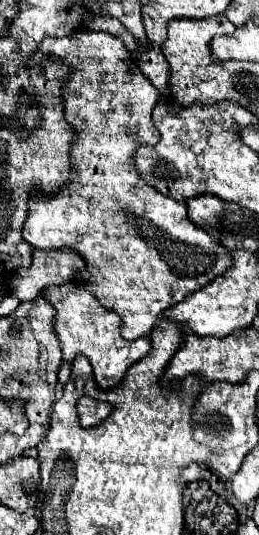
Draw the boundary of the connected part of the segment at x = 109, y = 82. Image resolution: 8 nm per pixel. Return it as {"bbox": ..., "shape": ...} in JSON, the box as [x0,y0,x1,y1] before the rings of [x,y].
{"bbox":[22,30,232,340],"shape":[[[78,30],[70,36],[64,36],[64,38],[46,38],[42,42],[42,48],[36,52],[34,60],[32,62],[40,62],[42,56],[56,56],[64,62],[70,64],[72,68],[72,78],[64,84],[64,90],[62,90],[62,96],[66,98],[66,120],[74,126],[74,130],[78,132],[78,138],[76,138],[76,144],[72,146],[72,166],[76,168],[78,176],[64,188],[60,190],[56,196],[52,198],[32,198],[30,200],[30,214],[28,214],[28,220],[22,228],[22,236],[26,242],[30,242],[34,248],[42,248],[42,250],[54,250],[54,248],[72,248],[76,250],[82,258],[86,258],[86,266],[88,266],[88,274],[90,278],[86,278],[82,284],[86,290],[92,292],[92,296],[96,296],[100,300],[100,304],[106,308],[106,310],[112,310],[116,312],[120,318],[122,318],[122,336],[126,340],[136,340],[140,336],[148,336],[150,334],[150,328],[156,324],[156,316],[160,316],[166,308],[172,308],[174,304],[178,304],[180,300],[184,300],[188,294],[196,292],[198,288],[204,288],[206,284],[210,284],[216,276],[220,276],[226,268],[230,268],[230,262],[232,262],[232,256],[226,248],[222,248],[220,244],[216,244],[216,240],[212,236],[208,236],[206,232],[202,232],[200,228],[196,228],[188,216],[186,216],[186,206],[182,206],[180,202],[176,202],[174,198],[168,198],[164,194],[160,194],[156,188],[152,188],[152,184],[148,184],[146,180],[142,180],[142,174],[138,172],[136,164],[134,164],[134,154],[140,146],[154,146],[158,144],[158,130],[152,122],[152,110],[154,106],[158,104],[158,92],[156,88],[152,86],[152,82],[138,70],[132,66],[130,62],[130,52],[128,48],[122,44],[120,38],[108,34],[108,32],[90,32],[90,30]]]}

